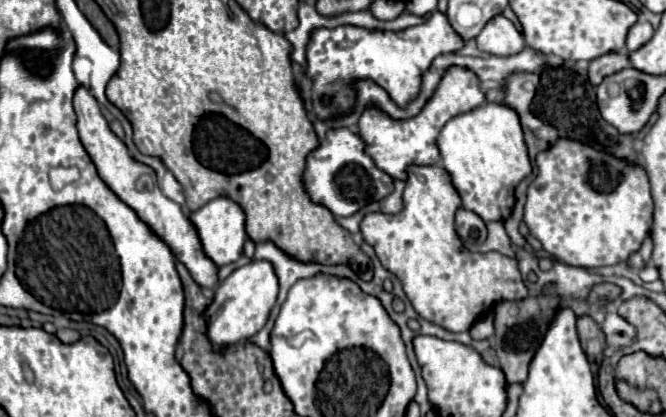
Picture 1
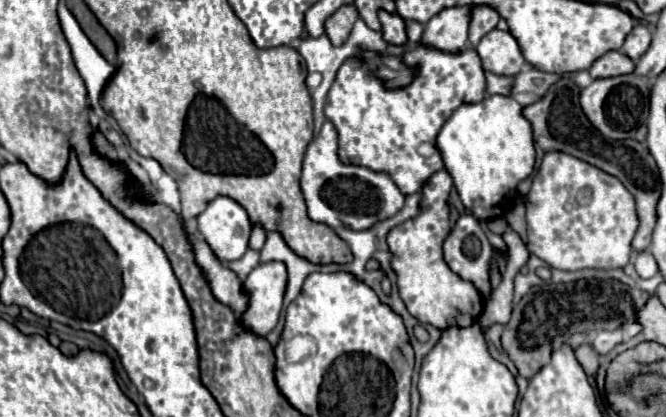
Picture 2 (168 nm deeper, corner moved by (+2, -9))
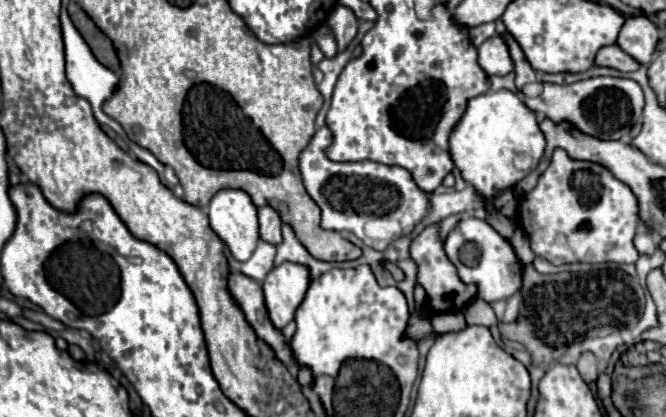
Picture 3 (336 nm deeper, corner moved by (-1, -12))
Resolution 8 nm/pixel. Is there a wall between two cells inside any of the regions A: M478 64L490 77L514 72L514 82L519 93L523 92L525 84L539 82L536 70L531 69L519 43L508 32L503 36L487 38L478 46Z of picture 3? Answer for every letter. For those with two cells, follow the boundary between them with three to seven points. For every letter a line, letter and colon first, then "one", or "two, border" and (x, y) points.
A: two, border (501, 36), (507, 46), (514, 71)

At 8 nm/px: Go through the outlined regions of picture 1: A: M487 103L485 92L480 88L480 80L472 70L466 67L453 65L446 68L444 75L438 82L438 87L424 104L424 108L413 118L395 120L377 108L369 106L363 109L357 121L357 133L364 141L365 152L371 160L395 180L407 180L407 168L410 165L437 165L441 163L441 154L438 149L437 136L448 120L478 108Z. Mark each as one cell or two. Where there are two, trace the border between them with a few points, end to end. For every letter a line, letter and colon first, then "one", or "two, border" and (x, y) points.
A: one

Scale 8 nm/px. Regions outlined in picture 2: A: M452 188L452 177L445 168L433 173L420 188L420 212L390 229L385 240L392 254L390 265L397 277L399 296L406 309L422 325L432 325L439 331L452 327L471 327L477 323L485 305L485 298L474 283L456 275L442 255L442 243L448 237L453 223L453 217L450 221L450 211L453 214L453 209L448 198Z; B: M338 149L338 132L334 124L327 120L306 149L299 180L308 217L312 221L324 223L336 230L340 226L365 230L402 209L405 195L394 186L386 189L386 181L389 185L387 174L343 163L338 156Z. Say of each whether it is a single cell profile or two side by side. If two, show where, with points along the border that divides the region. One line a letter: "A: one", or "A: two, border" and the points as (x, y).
A: one
B: one

